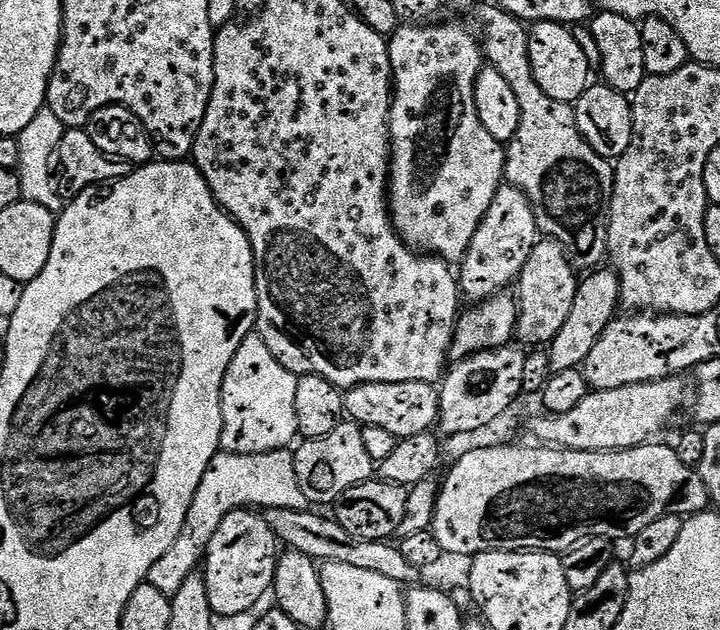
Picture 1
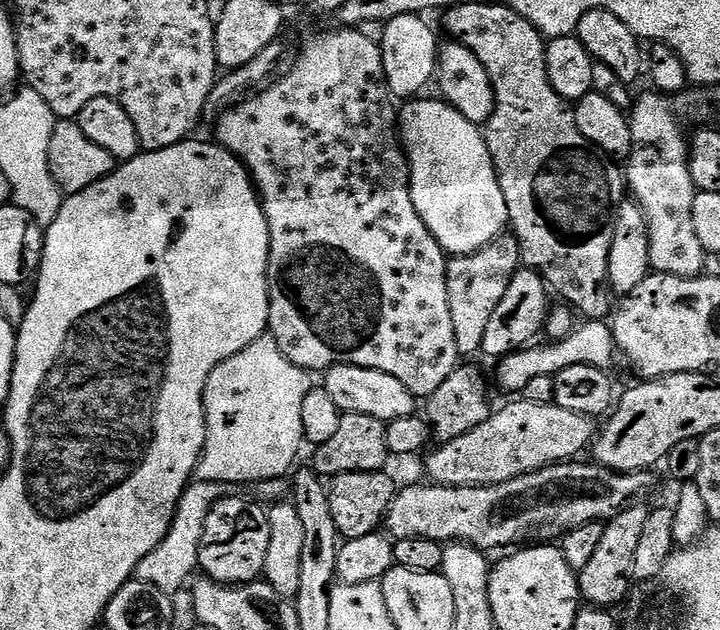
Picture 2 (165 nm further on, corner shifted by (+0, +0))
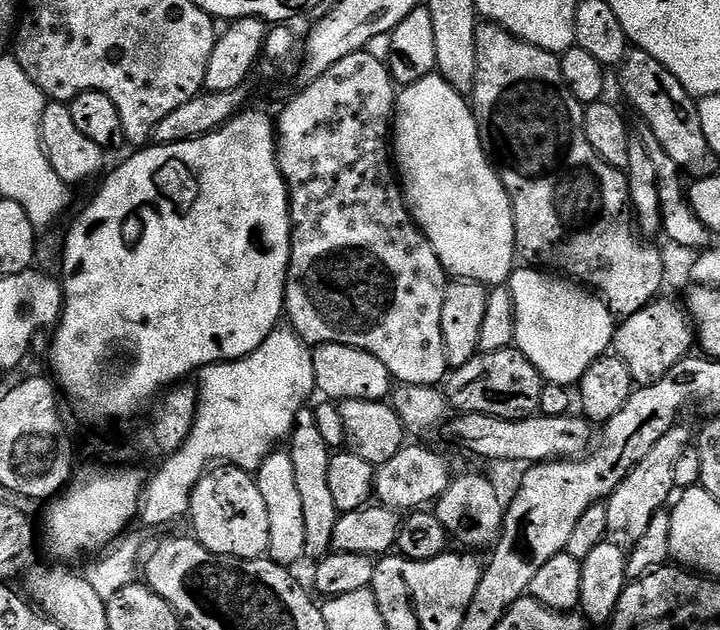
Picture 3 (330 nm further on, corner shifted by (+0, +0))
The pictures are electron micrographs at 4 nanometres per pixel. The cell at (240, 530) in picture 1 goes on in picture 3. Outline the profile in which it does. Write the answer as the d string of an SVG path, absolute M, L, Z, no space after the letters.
M213 466L194 486L188 507L194 538L206 550L235 560L259 560L270 542L270 514L253 473L231 466Z

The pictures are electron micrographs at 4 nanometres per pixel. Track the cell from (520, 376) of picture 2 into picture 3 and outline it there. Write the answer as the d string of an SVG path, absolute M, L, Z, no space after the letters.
M657 298L638 314L623 317L615 329L611 347L615 356L626 362L632 383L636 386L653 384L662 379L677 362L683 360L694 348L694 325L685 309L672 300Z

